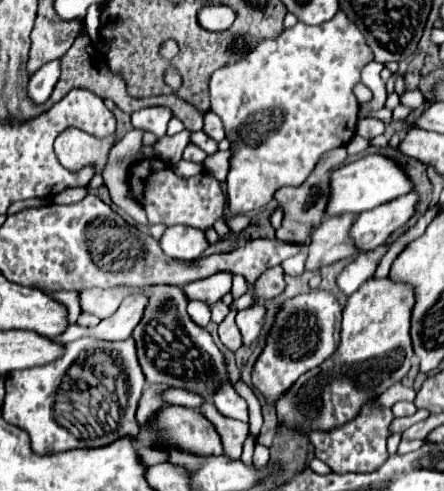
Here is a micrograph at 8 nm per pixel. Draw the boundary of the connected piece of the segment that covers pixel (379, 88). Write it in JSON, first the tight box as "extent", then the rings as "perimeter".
{"extent":[360,61,386,119],"perimeter":[[[372,61],[362,71],[362,83],[374,93],[374,99],[360,107],[360,119],[364,117],[366,109],[380,109],[384,105],[384,101],[386,101],[386,83],[380,77],[382,69],[384,69],[384,65],[378,65],[376,61]]]}

